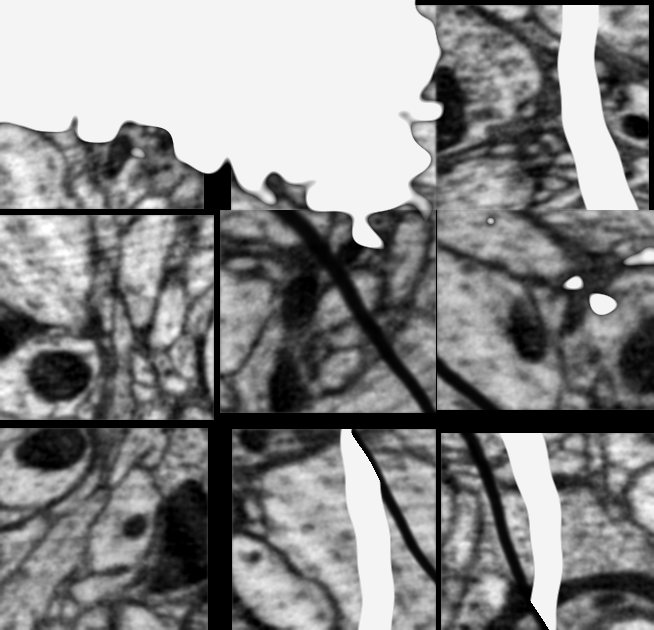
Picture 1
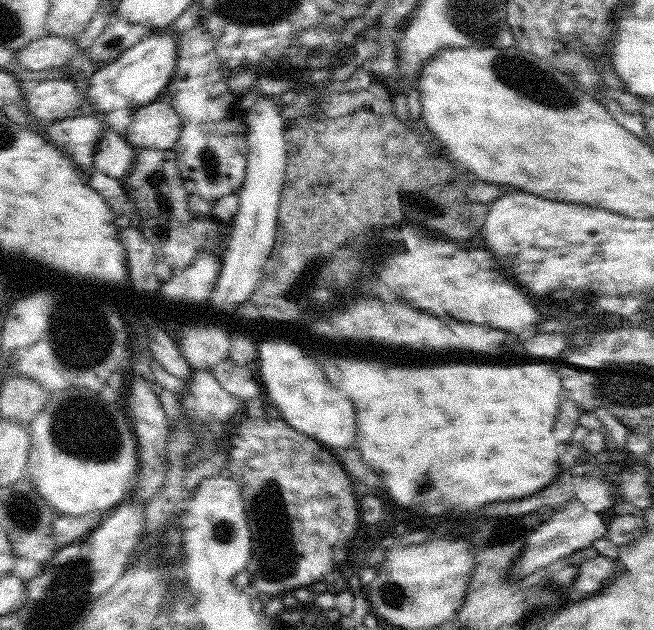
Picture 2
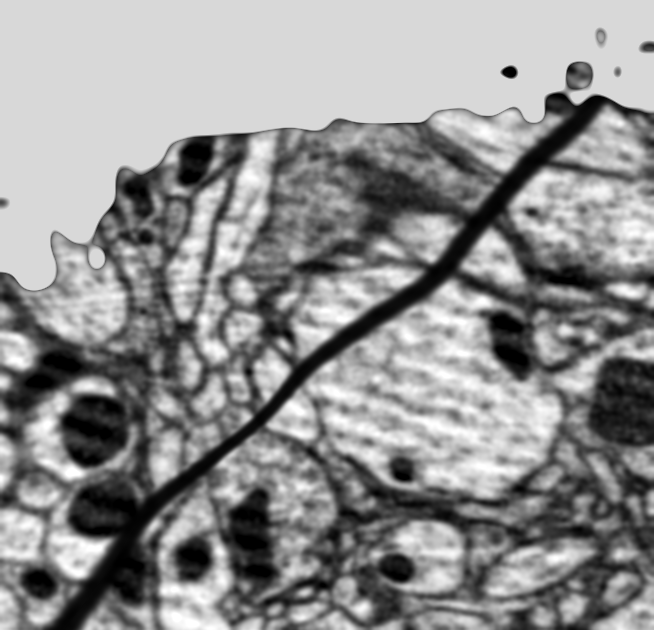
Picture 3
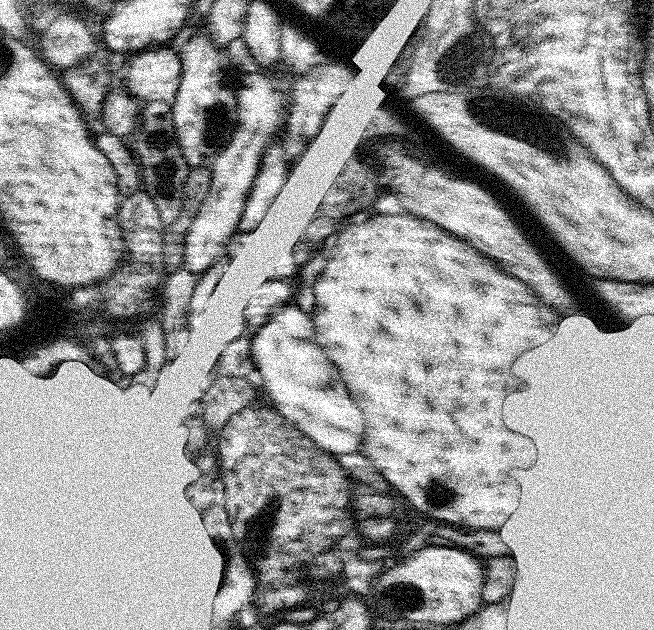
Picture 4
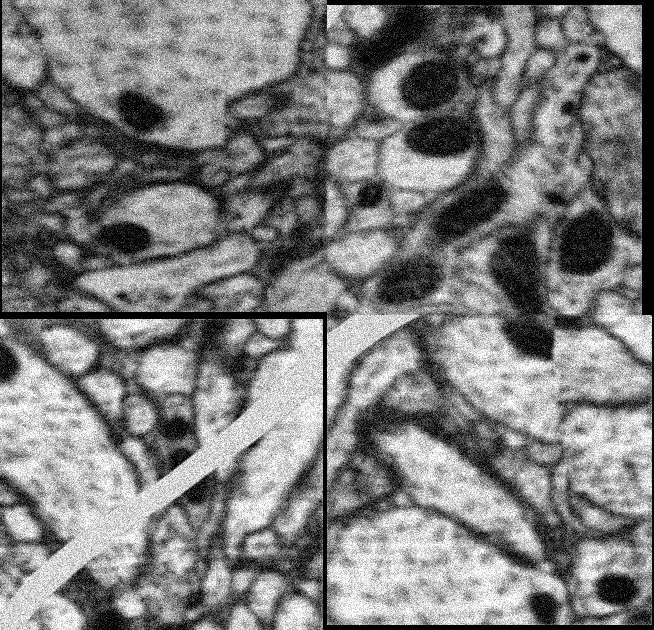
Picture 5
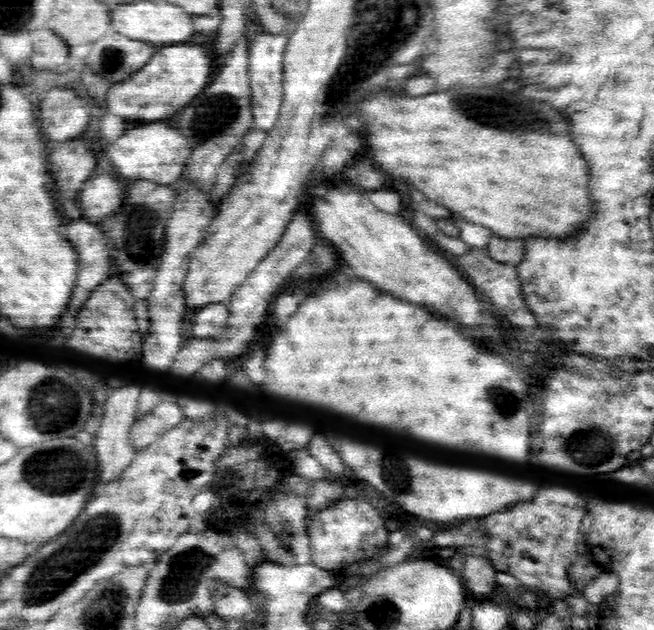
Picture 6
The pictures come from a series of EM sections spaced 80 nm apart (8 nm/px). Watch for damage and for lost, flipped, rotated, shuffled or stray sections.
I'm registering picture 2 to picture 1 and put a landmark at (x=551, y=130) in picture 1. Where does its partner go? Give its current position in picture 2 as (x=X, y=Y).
(x=357, y=587)

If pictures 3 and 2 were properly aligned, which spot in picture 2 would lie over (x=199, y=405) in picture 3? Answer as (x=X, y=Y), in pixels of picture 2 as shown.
(x=188, y=361)

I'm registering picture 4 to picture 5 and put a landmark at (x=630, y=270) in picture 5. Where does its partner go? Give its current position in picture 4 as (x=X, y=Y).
(x=252, y=595)

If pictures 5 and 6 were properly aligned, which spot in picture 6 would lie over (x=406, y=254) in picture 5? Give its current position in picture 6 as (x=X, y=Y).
(x=3, y=609)

